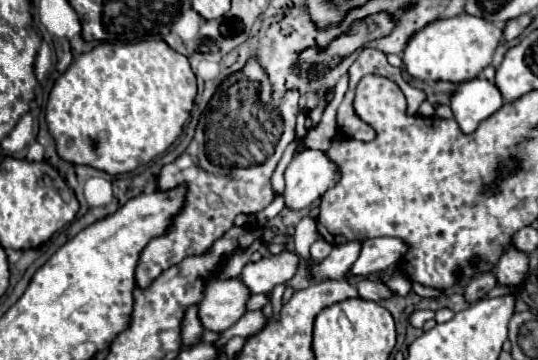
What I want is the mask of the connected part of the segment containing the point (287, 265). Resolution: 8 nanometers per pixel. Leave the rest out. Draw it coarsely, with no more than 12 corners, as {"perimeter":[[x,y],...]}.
{"perimeter":[[282,251],[248,263],[242,281],[252,293],[270,293],[298,271],[298,255]]}

